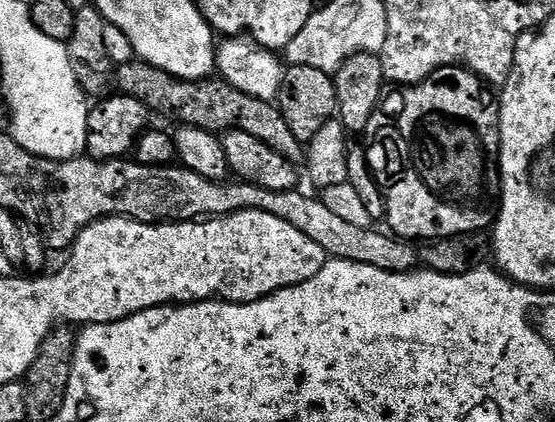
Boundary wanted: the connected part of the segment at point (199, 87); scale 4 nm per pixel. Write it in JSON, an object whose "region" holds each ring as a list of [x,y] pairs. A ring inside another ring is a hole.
{"region":[[[135,60],[117,67],[113,71],[112,82],[114,86],[118,85],[117,93],[121,97],[140,100],[140,104],[147,106],[151,115],[158,117],[159,114],[160,117],[174,122],[173,124],[195,126],[201,130],[213,130],[215,132],[243,130],[244,132],[248,132],[256,140],[268,144],[268,148],[272,148],[272,152],[280,152],[280,156],[284,156],[289,162],[298,164],[303,161],[304,143],[296,140],[296,136],[292,136],[292,128],[288,128],[288,120],[284,120],[284,116],[277,105],[274,102],[260,100],[256,96],[248,96],[244,92],[232,88],[232,84],[222,81],[221,77],[211,76],[202,78],[199,82],[186,82],[182,78],[172,76],[152,64]]]}

